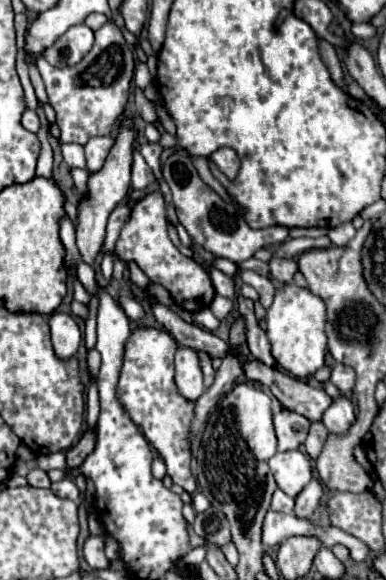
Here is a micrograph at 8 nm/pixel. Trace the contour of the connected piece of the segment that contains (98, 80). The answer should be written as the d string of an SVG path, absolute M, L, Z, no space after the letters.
M108 21L96 31L94 47L80 63L60 69L52 67L44 57L38 57L36 65L44 79L48 101L56 111L56 125L62 131L62 143L86 145L90 137L110 135L114 123L122 117L136 65L132 51L114 21Z

